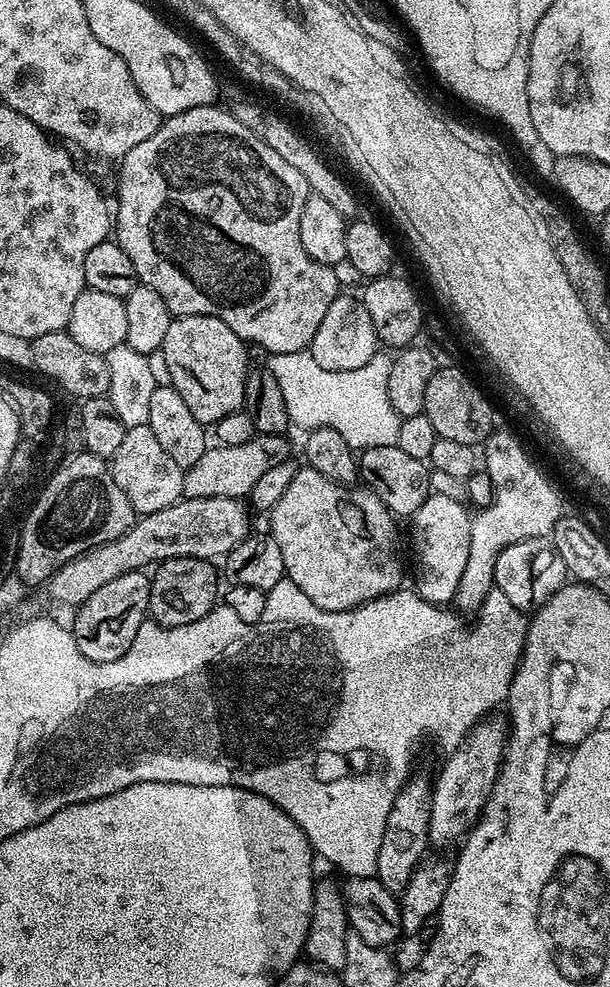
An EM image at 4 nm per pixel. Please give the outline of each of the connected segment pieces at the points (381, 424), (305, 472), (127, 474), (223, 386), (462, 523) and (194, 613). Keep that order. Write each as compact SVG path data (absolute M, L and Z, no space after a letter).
M303 351L269 355L266 367L278 378L278 386L282 386L282 398L286 398L288 418L293 425L301 424L304 430L332 427L353 450L396 444L401 417L390 406L386 390L392 369L389 357L377 354L366 366L358 366L358 370L335 372L311 363L309 353Z
M304 466L297 470L290 486L270 511L270 534L278 542L278 550L282 550L287 579L292 580L314 606L327 612L351 612L401 587L400 556L396 553L397 521L374 493L359 491L351 496L351 491L324 477L318 470Z
M147 424L125 431L118 450L110 457L110 471L122 494L126 494L133 513L140 516L166 510L179 503L184 496L185 469L180 468L178 462L166 454L166 450L162 450L154 430L150 430Z
M181 316L173 319L170 330L166 330L164 368L172 379L171 387L182 394L182 402L190 406L190 414L200 424L214 426L226 414L243 409L244 387L250 371L244 346L245 341L226 322L213 316Z
M431 493L412 517L412 544L420 576L416 592L428 604L444 606L456 597L458 579L466 568L472 529L471 515L466 508L447 496Z
M170 558L155 565L150 576L152 585L148 616L163 628L177 628L190 622L198 622L207 612L217 607L216 576L218 580L217 565L202 558Z

